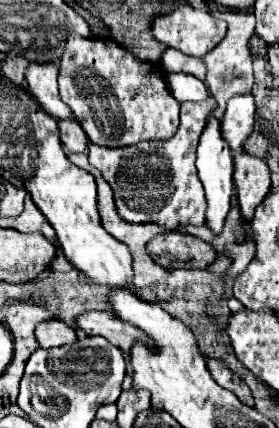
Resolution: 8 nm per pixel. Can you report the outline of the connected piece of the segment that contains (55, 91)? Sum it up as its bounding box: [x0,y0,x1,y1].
[25,63,77,121]

